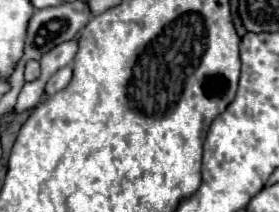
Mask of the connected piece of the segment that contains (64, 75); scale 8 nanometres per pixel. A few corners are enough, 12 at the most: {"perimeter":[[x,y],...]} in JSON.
{"perimeter":[[70,66],[60,68],[46,82],[46,94],[52,96],[72,80]]}

